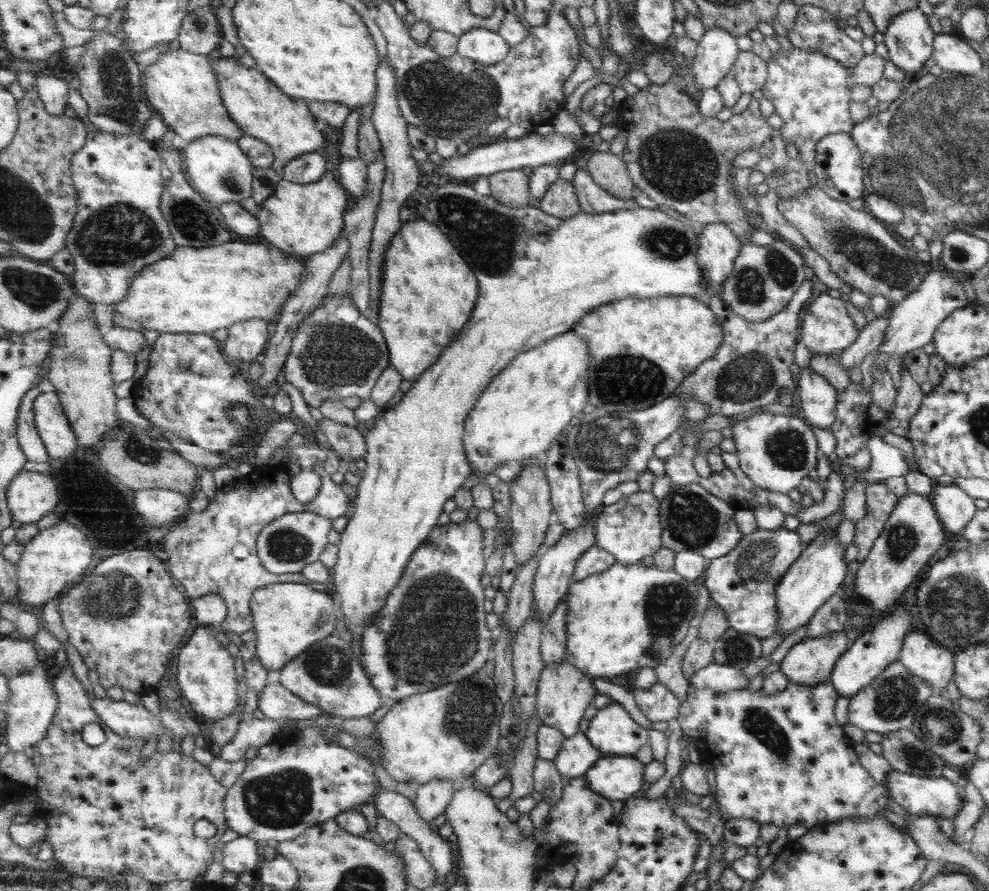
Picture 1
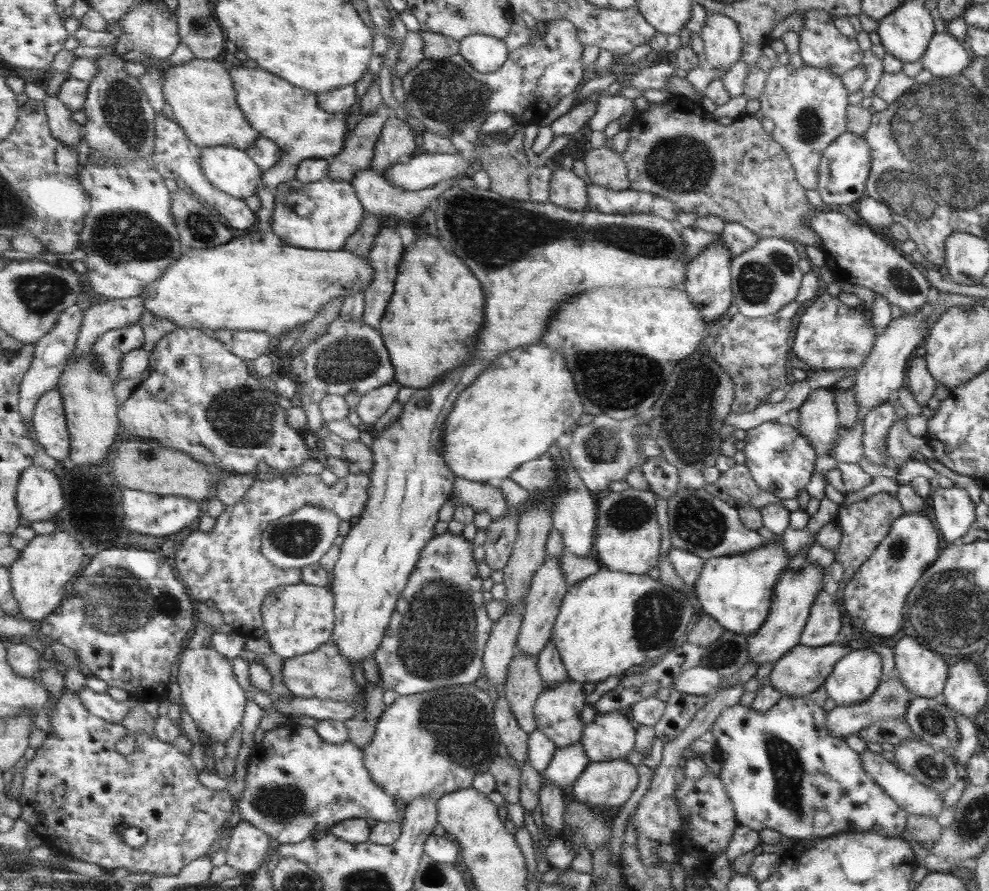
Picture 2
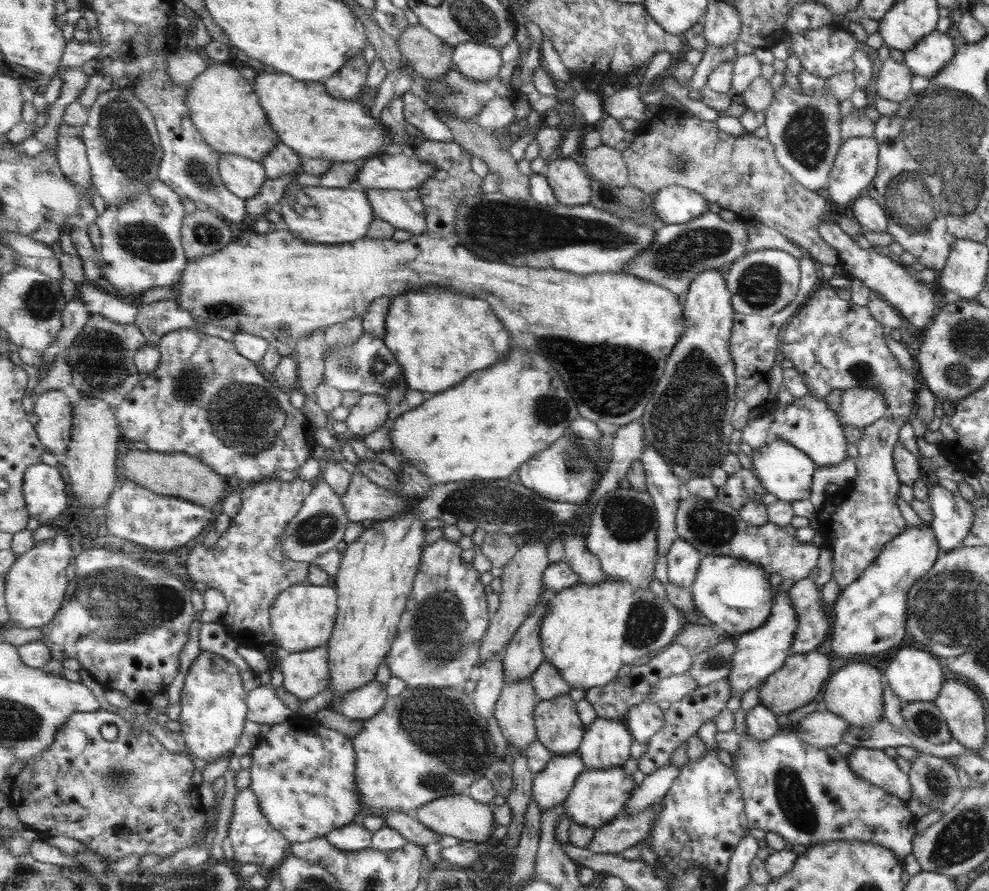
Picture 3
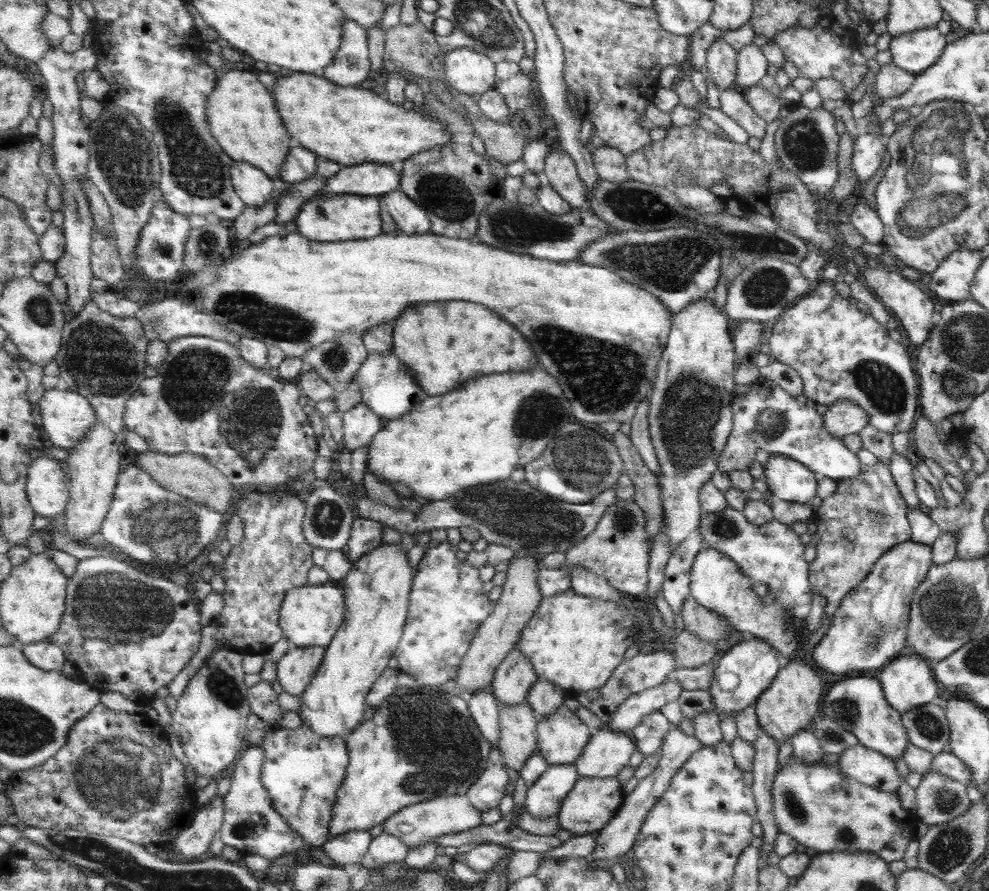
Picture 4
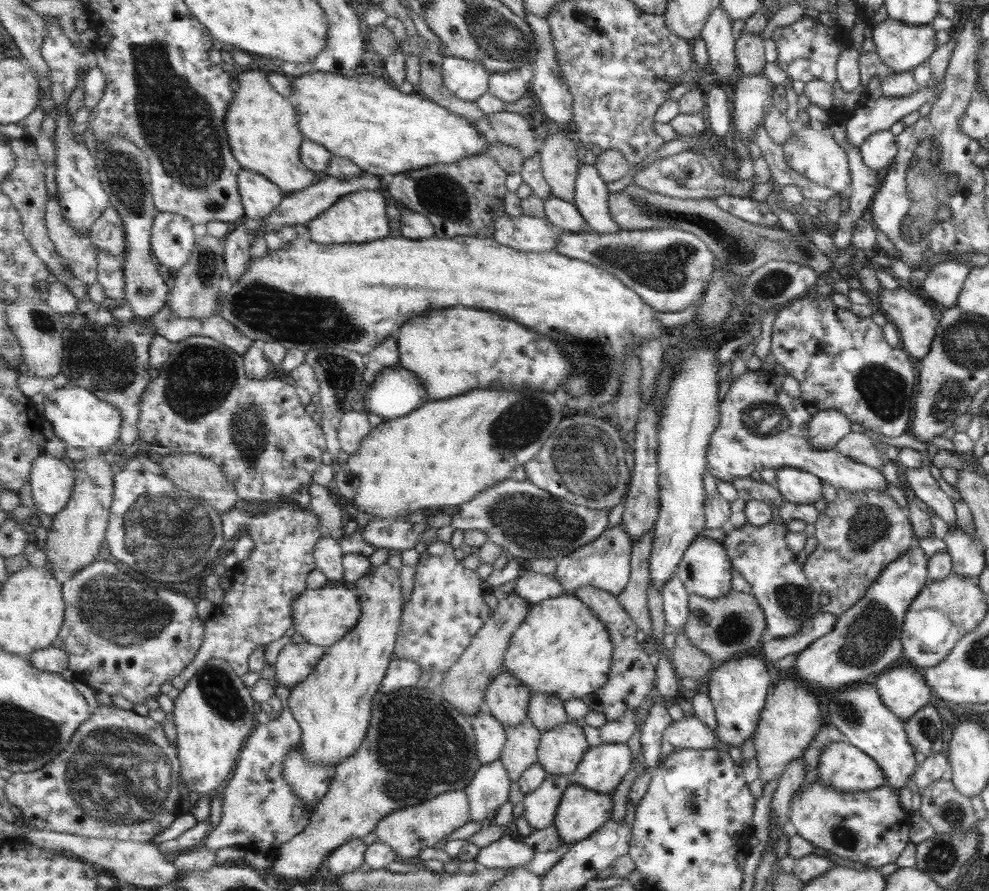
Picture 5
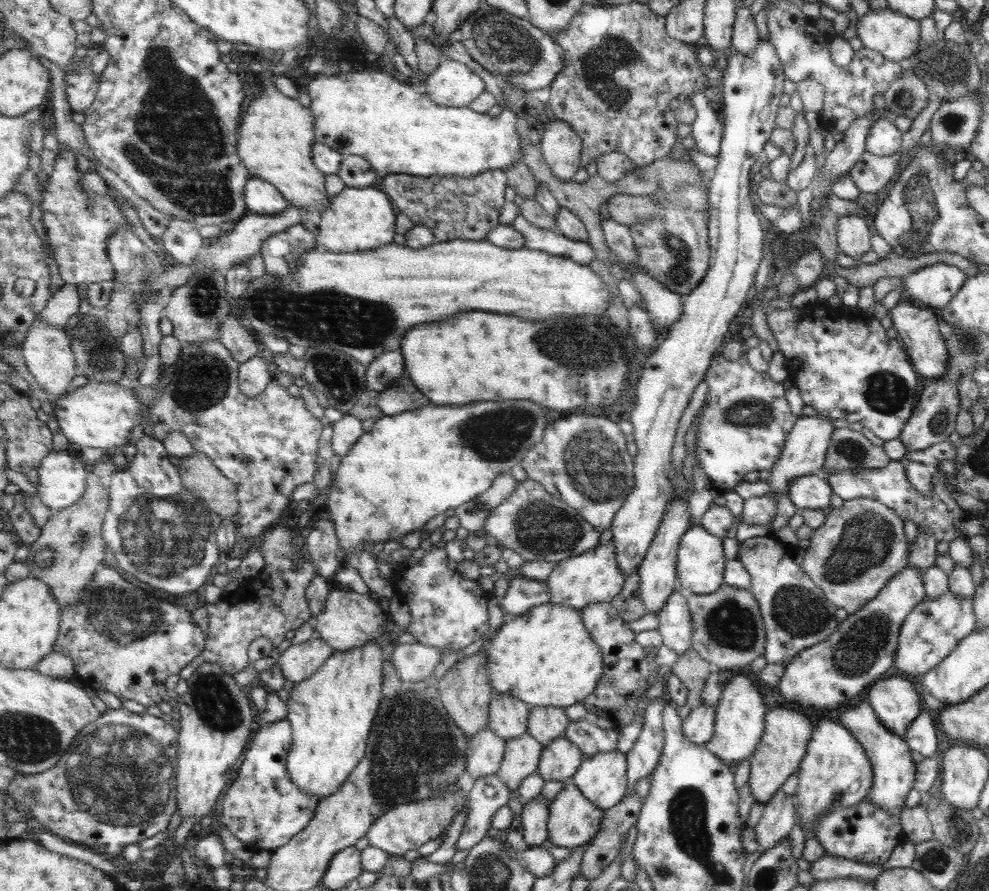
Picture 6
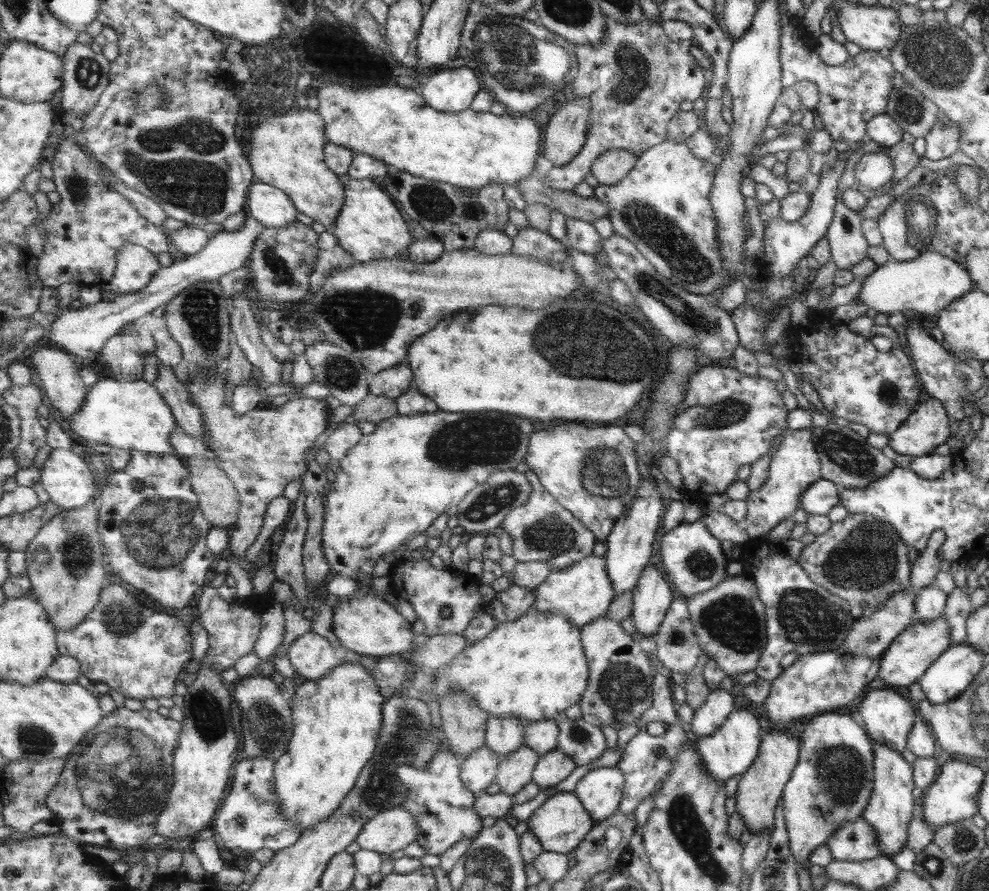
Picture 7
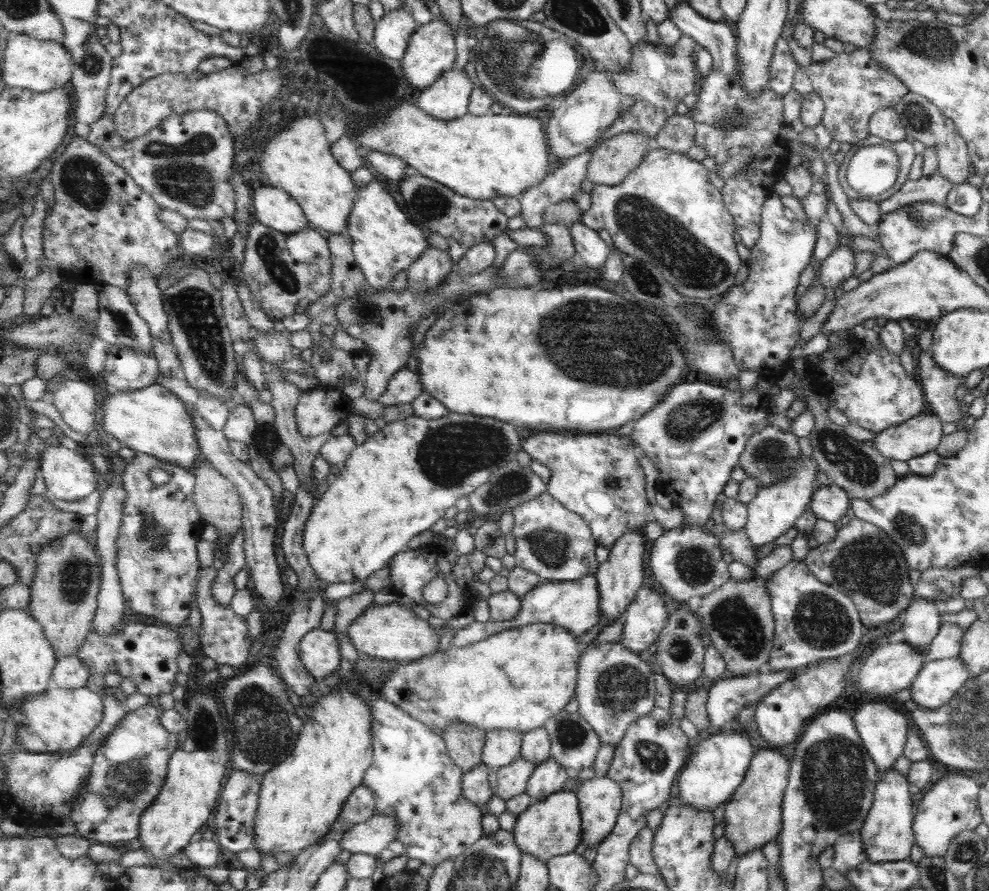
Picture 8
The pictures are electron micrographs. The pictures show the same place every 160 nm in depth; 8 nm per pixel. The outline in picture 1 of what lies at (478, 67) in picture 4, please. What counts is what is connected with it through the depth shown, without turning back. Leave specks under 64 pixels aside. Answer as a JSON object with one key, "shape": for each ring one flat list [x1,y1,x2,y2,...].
{"shape":[[474,28,460,36,457,56,493,66,507,58,511,47,502,34,491,29]]}

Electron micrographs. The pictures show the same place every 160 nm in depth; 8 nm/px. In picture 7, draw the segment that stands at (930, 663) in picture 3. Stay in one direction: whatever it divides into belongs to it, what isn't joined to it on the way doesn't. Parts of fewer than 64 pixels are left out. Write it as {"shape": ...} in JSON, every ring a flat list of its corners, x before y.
{"shape":[[885,685,865,694,857,708,859,716,856,719,863,726,871,743,884,744,901,752,906,748,907,735,916,719,912,705,913,703,898,694,895,688]]}

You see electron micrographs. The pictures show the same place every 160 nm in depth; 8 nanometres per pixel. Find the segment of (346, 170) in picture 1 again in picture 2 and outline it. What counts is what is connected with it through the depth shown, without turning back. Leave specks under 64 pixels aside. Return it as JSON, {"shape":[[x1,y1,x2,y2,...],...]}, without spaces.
{"shape":[[361,169,351,180,356,192,358,193,359,200,362,200,363,206,366,208,367,213,377,215,382,218,392,218,397,222,405,222,413,226,417,216,421,216,429,206,433,209,439,195,442,195,448,188,461,187,464,189,473,188,475,184,470,175,453,178,451,180,444,180,434,187,424,188,419,191,403,190,401,187,396,187,391,184,385,177,381,176,373,169]]}

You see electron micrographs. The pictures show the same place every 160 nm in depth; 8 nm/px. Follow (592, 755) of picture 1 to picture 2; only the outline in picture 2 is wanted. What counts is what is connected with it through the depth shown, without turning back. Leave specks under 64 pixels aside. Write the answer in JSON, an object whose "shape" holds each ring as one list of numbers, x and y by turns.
{"shape":[[581,742,558,748,554,759,542,773,543,779,567,790,574,786,591,761]]}

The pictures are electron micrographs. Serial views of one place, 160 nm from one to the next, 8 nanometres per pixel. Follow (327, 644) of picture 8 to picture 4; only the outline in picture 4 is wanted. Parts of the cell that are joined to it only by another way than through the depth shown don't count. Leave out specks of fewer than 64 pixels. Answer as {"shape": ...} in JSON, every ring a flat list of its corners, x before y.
{"shape":[[291,647,278,662,277,678,285,693,303,697,326,656,326,647]]}

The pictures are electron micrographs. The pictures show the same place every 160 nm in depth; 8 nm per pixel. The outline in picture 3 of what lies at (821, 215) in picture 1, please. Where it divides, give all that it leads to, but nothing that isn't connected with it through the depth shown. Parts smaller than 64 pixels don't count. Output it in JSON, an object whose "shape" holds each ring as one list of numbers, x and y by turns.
{"shape":[[826,217,817,225,817,230,823,242,835,249,838,263,845,277,851,278,854,276,871,293,877,294,886,303,889,303,903,318,909,329,912,329,914,332,919,333,929,324,933,312,935,312,935,304,933,304,934,294,925,287,923,282,919,282,911,277,899,260,893,261,891,257,881,252,877,253,873,248,860,248,851,237,839,229,837,223,826,220]]}

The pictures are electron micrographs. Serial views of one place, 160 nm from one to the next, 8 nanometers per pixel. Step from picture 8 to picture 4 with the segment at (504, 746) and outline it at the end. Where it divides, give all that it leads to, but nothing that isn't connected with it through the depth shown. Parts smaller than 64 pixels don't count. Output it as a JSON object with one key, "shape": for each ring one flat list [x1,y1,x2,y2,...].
{"shape":[[517,646,499,665,491,688,501,704,523,704,527,703,539,677,534,664,531,664,528,656]]}

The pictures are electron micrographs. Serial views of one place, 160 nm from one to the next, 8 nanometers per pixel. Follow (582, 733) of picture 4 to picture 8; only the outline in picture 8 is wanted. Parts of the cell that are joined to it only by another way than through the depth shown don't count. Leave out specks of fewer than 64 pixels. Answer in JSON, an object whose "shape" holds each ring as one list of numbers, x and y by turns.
{"shape":[[551,758,536,766,534,774,531,775,526,793,534,801,537,801,563,790,568,780,567,767]]}

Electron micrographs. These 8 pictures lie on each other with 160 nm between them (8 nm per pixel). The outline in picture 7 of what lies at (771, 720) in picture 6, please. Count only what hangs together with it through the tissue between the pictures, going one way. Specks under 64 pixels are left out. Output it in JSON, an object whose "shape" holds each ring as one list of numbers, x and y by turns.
{"shape":[[771,730,760,735,757,758,739,781,734,792,735,808,743,819,744,828,750,834,764,830,771,832,773,826,773,809,782,795,783,787,794,769,798,759,799,735,787,734,785,730]]}

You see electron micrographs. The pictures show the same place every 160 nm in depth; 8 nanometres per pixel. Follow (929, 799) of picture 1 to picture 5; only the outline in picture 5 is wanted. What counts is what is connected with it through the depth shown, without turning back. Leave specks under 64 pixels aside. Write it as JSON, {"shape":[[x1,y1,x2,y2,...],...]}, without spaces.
{"shape":[[845,740,827,742,816,767,818,781,843,792,871,790,884,785,884,776,877,763]]}

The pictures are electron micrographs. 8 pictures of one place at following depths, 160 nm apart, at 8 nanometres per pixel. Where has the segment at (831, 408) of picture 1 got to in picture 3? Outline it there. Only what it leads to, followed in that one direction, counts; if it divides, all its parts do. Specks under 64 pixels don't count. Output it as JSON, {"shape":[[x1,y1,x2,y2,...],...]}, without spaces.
{"shape":[[808,392,799,398,795,398,790,406,782,406,778,404,774,399,768,400,767,407,759,409,754,412,749,409,750,415,746,420,751,422,753,415,771,416,773,421,769,425,769,437,779,438,779,440,785,440,787,444,791,444,791,447,797,448,799,452,803,452,809,460,813,461,816,468,821,466,833,466,843,460,847,460,847,446,843,436,843,430,835,418,835,412,832,412,827,408,824,399,811,396]]}

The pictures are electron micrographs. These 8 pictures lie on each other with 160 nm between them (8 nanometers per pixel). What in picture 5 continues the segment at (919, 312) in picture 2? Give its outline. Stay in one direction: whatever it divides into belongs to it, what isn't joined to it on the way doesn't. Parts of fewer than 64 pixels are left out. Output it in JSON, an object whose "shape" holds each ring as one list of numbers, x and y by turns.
{"shape":[[835,409,817,411,807,421,807,444,811,450,827,452,850,432,851,423]]}

